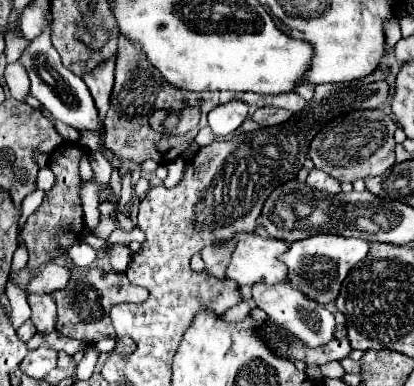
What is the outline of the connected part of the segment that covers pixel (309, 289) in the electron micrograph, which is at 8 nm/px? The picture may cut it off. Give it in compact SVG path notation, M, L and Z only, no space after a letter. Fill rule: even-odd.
M315 235L301 241L295 241L289 245L289 249L279 257L281 263L287 265L287 283L301 291L305 297L317 301L319 305L327 305L337 299L339 289L347 273L354 267L369 251L369 241L359 237L341 237L341 235ZM311 261L311 263L309 263ZM317 261L317 263L313 263ZM335 263L336 265L333 265ZM309 281L323 281L325 291L317 291Z

